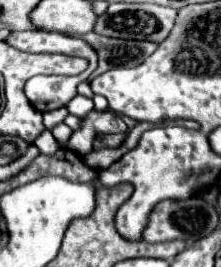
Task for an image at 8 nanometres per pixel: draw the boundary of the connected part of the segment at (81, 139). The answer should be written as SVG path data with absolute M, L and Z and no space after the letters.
M91 111L83 119L81 129L71 133L71 137L67 141L67 149L75 151L79 155L89 153L93 149L93 139L97 135L97 127L103 127L103 125L105 125L105 129L121 129L121 125L125 125L125 123L119 115L111 115L109 111L103 111L103 113Z

